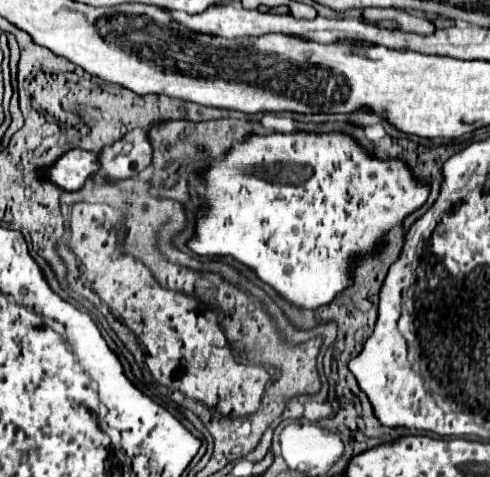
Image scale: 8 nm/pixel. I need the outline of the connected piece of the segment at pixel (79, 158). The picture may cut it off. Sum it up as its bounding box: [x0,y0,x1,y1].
[51,150,99,190]

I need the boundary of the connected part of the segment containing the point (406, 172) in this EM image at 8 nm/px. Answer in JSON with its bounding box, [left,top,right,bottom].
[187,132,429,308]

